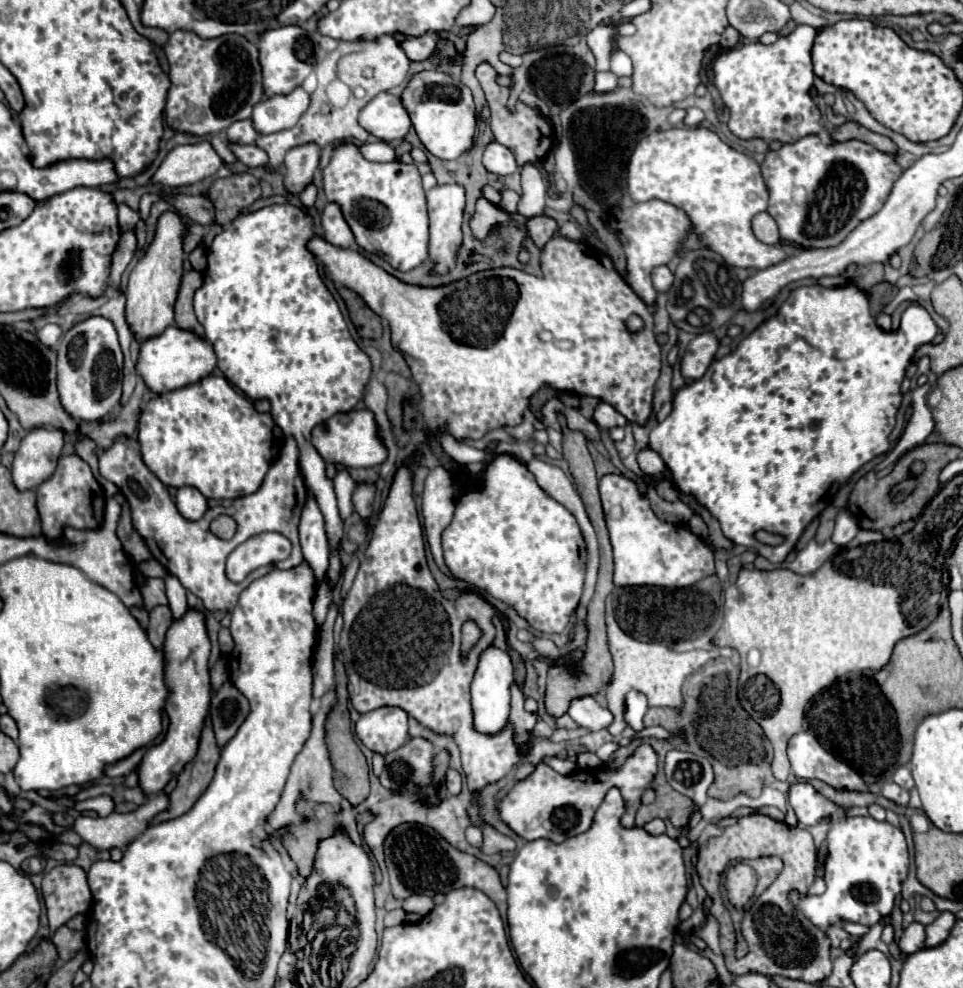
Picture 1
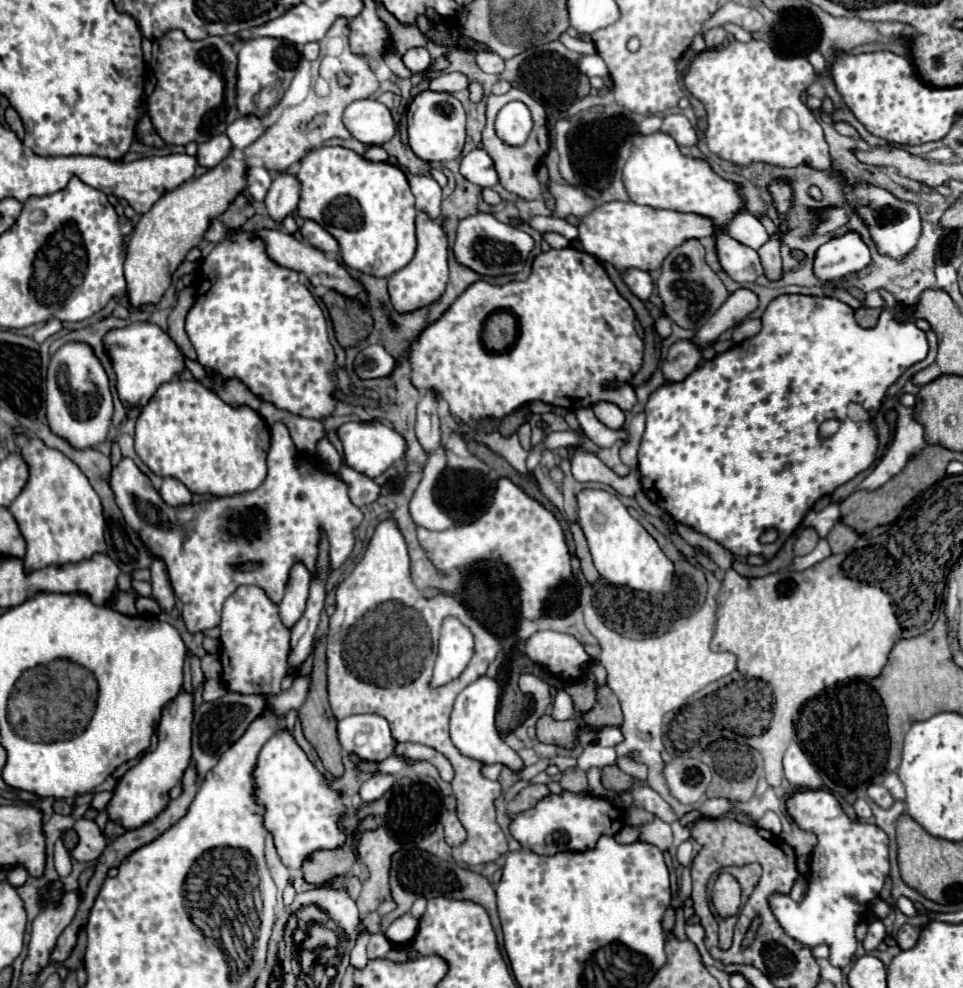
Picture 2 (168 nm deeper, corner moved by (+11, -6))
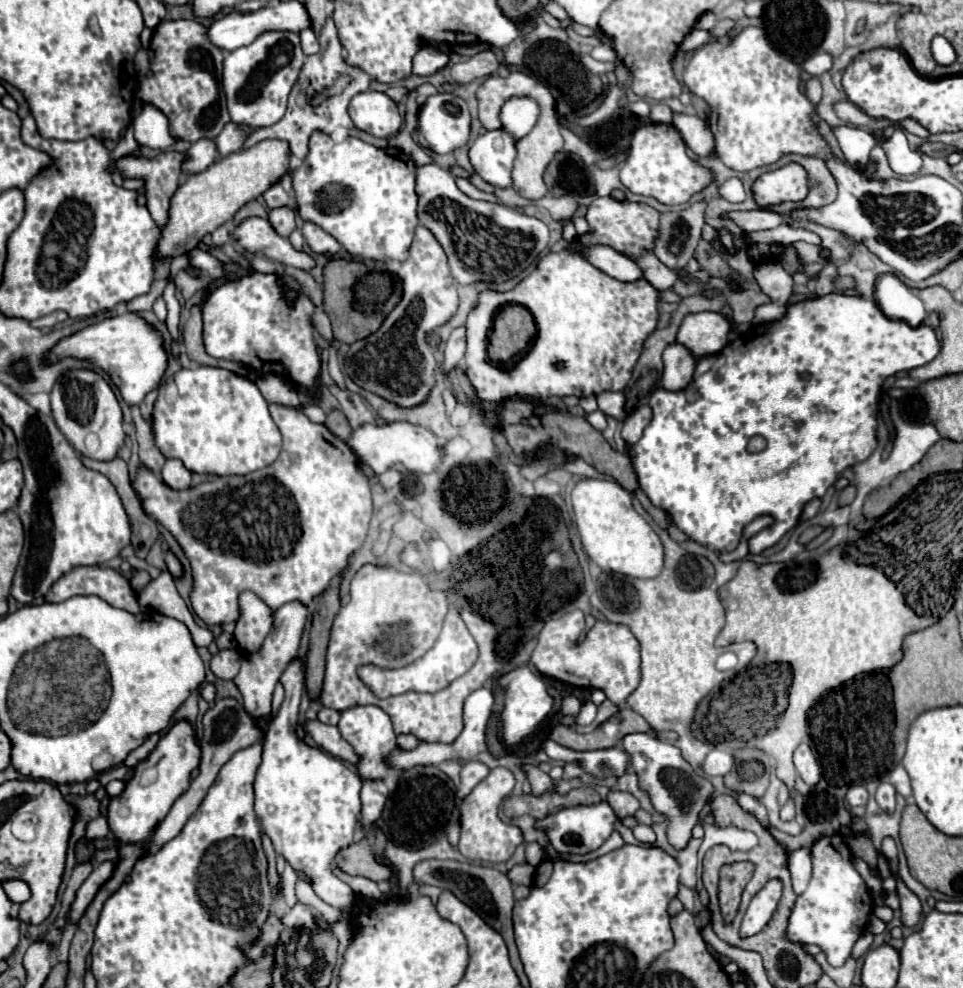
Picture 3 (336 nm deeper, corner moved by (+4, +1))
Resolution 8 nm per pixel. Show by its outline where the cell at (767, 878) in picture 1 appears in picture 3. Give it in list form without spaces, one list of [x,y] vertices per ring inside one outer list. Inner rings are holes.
[[[737,862],[737,864],[727,864],[721,868],[721,882],[719,882],[719,904],[721,904],[721,914],[727,922],[733,920],[739,908],[741,892],[745,884],[753,876],[753,864],[749,862]]]

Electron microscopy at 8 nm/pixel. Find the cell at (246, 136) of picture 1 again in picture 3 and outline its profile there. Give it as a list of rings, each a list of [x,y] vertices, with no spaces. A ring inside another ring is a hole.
[[[197,140],[195,144],[191,144],[191,148],[187,150],[187,158],[181,166],[183,174],[197,174],[207,170],[207,166],[211,166],[217,158],[217,148],[213,140]]]

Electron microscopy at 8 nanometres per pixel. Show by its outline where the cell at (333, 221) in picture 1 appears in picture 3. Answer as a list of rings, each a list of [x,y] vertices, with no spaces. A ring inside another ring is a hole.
[[[305,222],[301,232],[303,232],[309,248],[315,254],[331,254],[331,256],[335,256],[339,252],[339,248],[341,248],[339,242],[331,234],[327,234],[323,228],[319,228],[313,222]]]

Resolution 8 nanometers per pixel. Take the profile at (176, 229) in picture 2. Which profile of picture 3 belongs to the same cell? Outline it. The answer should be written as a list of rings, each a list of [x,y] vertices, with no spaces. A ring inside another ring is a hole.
[[[263,140],[249,150],[241,150],[213,162],[205,172],[193,174],[177,188],[177,196],[171,200],[169,224],[163,228],[163,236],[157,244],[159,256],[181,256],[207,234],[233,220],[237,210],[251,200],[263,196],[273,184],[277,184],[289,172],[289,142]]]

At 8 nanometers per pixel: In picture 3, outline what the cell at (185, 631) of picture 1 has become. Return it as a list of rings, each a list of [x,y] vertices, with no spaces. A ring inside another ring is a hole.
[[[177,722],[157,744],[157,748],[135,766],[133,778],[127,782],[123,794],[111,798],[107,824],[117,842],[137,844],[147,840],[159,822],[167,816],[173,802],[189,788],[191,770],[199,766],[201,750],[193,738],[193,730],[187,722]]]

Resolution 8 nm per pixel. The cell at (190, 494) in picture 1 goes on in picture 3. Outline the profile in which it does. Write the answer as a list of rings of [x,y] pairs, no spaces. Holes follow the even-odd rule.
[[[175,458],[165,460],[161,474],[163,474],[165,484],[173,490],[185,490],[191,484],[191,472],[183,466],[181,460],[175,460]]]

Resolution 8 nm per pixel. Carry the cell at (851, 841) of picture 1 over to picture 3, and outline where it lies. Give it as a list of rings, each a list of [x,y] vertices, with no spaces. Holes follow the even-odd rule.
[[[839,834],[819,838],[811,848],[813,874],[807,890],[797,898],[787,926],[787,938],[799,944],[817,944],[831,966],[841,966],[851,956],[859,934],[867,928],[873,912],[873,896],[851,866],[851,852]],[[841,856],[841,858],[839,858]]]

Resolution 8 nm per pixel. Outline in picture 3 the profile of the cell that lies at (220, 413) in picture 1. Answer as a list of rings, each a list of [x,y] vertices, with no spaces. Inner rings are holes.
[[[197,366],[189,370],[181,368],[175,376],[163,380],[153,412],[153,432],[165,458],[179,458],[187,470],[197,474],[249,474],[273,464],[281,450],[281,432],[275,426],[267,400],[259,392],[257,384],[225,368],[211,366]]]

